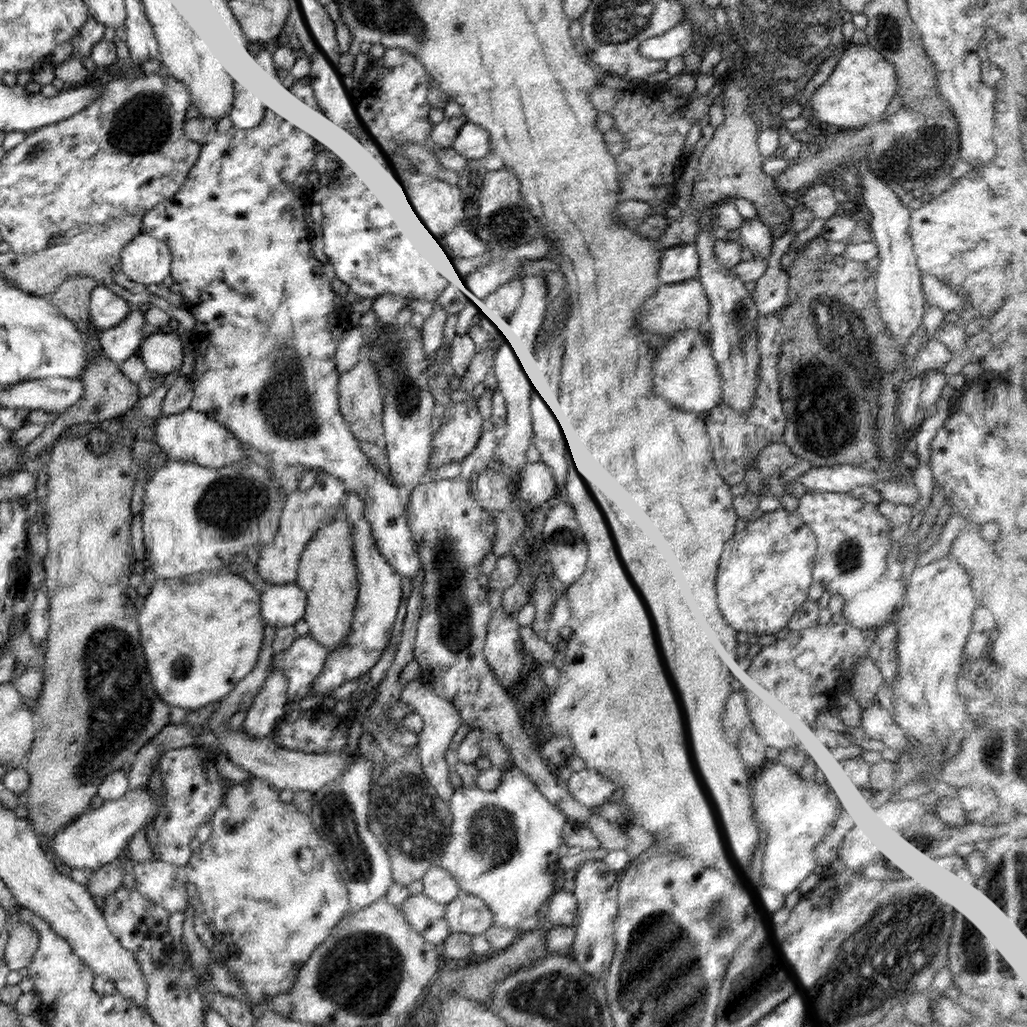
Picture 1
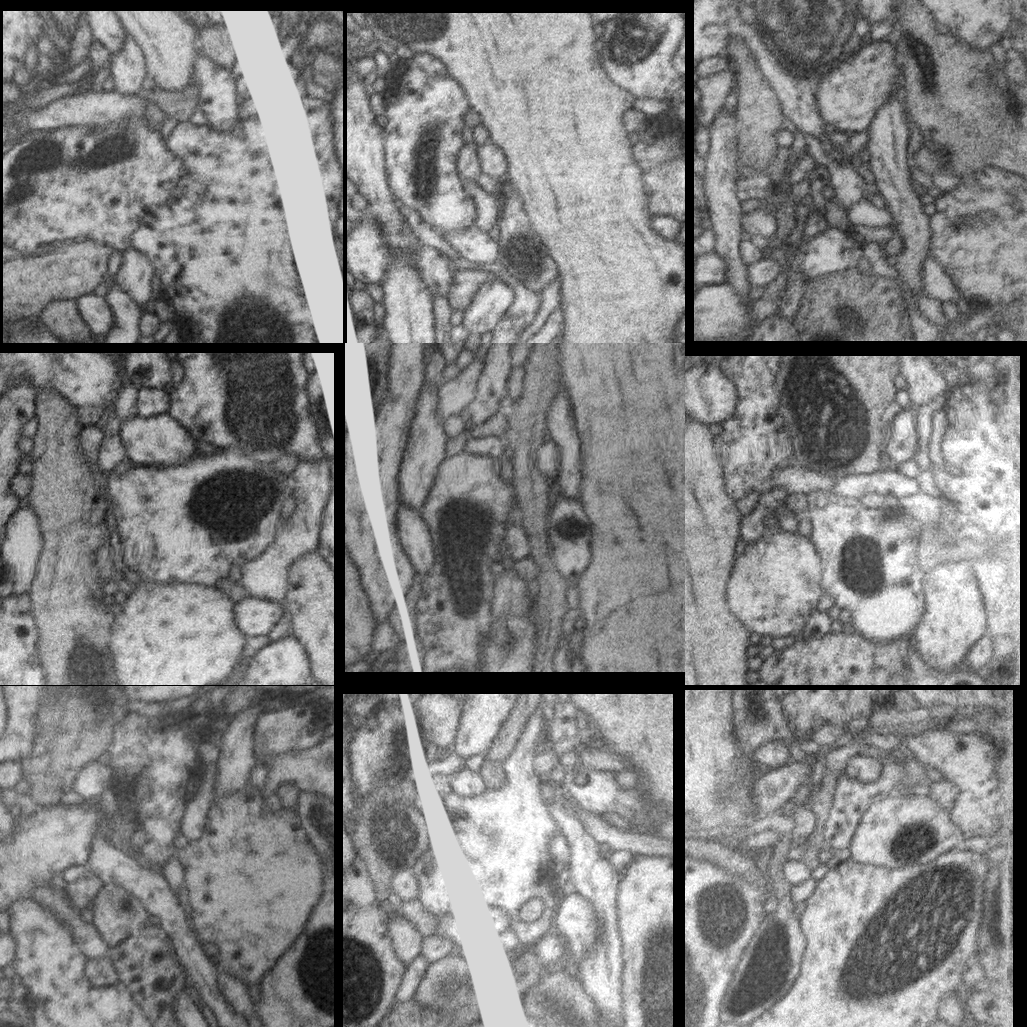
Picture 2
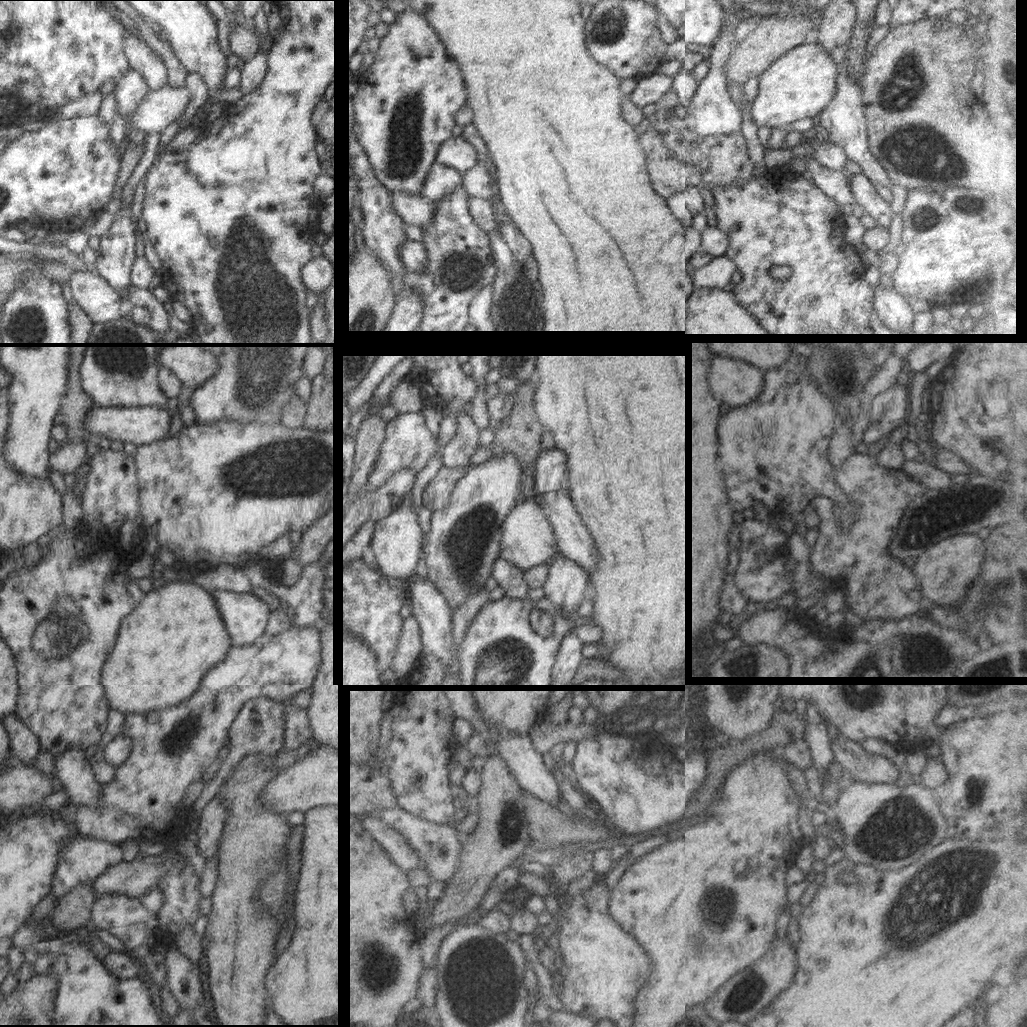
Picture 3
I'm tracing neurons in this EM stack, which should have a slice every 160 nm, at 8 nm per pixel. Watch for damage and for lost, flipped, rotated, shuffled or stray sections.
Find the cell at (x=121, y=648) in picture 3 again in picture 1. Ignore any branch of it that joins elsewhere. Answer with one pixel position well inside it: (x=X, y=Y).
(x=203, y=634)

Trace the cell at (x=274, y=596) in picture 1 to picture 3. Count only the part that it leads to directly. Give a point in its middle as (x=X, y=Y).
(x=245, y=615)

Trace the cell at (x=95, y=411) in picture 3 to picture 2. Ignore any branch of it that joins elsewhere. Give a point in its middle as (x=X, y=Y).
(x=160, y=441)

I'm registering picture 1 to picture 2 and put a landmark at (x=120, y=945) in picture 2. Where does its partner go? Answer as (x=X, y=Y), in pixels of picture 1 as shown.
(x=132, y=948)

